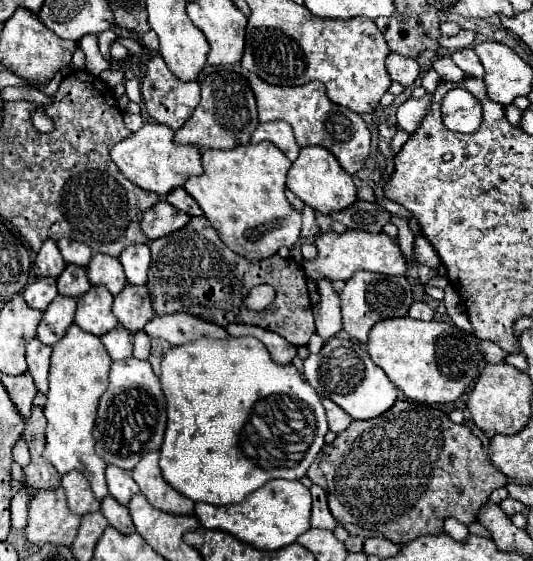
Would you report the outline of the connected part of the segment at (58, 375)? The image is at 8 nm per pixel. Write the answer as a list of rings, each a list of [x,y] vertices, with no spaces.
[[[75,324],[67,330],[65,338],[61,338],[53,346],[51,354],[51,370],[49,370],[49,392],[45,404],[45,450],[43,456],[55,466],[55,470],[63,476],[71,470],[79,470],[91,484],[95,498],[101,502],[109,496],[105,482],[105,460],[95,454],[95,438],[93,426],[97,418],[99,398],[105,394],[109,386],[109,368],[111,358],[107,356],[101,338],[83,332]]]

